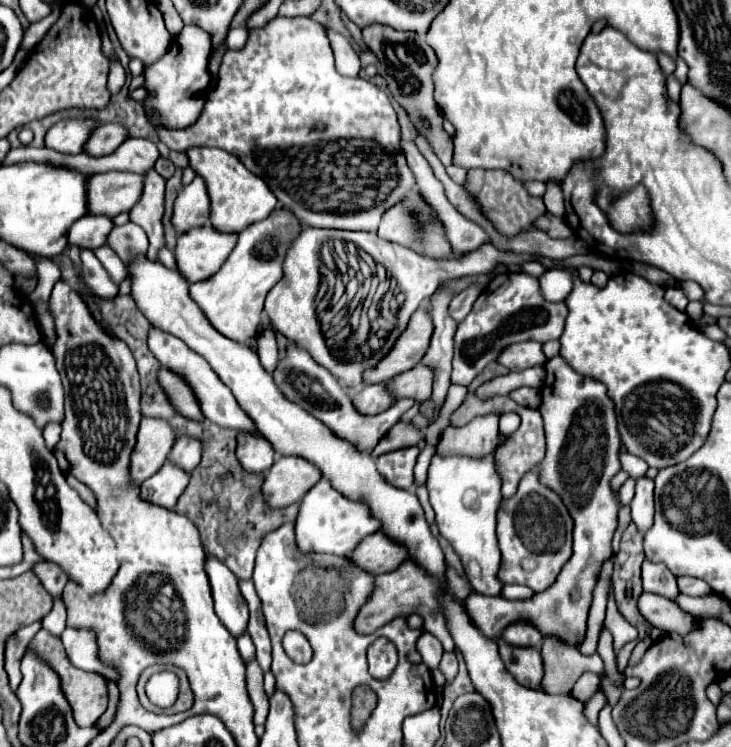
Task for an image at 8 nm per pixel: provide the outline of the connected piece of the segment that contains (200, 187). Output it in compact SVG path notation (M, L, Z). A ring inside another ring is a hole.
M195 177L175 199L175 213L173 213L173 225L179 235L193 227L201 227L209 223L211 217L211 205L209 205L209 193L205 187L203 177Z

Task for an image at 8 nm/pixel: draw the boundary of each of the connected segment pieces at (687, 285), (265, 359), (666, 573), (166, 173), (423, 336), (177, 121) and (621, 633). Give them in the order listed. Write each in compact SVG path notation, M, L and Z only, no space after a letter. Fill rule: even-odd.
M685 281L685 283L679 283L679 287L685 291L685 295L687 295L689 301L701 301L701 303L705 303L705 299L703 299L703 289L701 289L697 283Z
M263 327L263 331L259 331L257 343L259 343L259 349L255 349L255 353L259 355L261 365L269 373L273 373L273 369L277 367L277 361L279 361L279 349L277 349L277 343L275 343L273 329L265 329Z
M645 561L643 563L643 591L663 595L667 599L675 599L679 593L675 575L661 563Z
M159 157L154 165L154 169L164 178L169 179L175 172L175 165L169 160L163 157Z
M417 309L413 313L413 319L409 321L409 327L401 333L401 339L397 339L393 351L375 367L375 371L369 371L365 379L369 383L391 381L403 371L413 369L427 353L431 335L433 335L431 315L423 309Z
M185 25L179 35L173 37L173 45L169 51L157 61L145 67L145 83L143 87L147 89L147 97L143 99L143 109L151 111L149 115L151 123L157 127L167 127L167 129L181 129L181 127L191 127L205 105L207 99L207 87L211 83L211 73L209 73L209 57L211 57L211 47L209 47L209 35L201 31L201 27Z
M609 589L609 599L607 599L607 617L605 617L605 625L607 629L613 633L613 649L615 649L615 659L617 659L617 653L619 649L637 639L637 629L617 611L617 605L615 605L615 599L613 599L613 589Z

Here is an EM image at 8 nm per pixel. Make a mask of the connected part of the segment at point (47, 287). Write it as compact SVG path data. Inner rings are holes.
M41 256L36 257L39 282L35 291L29 296L33 305L37 301L48 301L54 284L61 277L61 271L57 266L53 266L56 265L53 261Z

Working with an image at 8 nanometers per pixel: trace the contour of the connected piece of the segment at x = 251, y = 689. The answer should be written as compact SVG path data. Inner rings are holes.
M253 659L247 663L247 693L253 703L253 723L263 725L267 719L267 709L269 709L269 697L263 689L263 669L259 663Z

